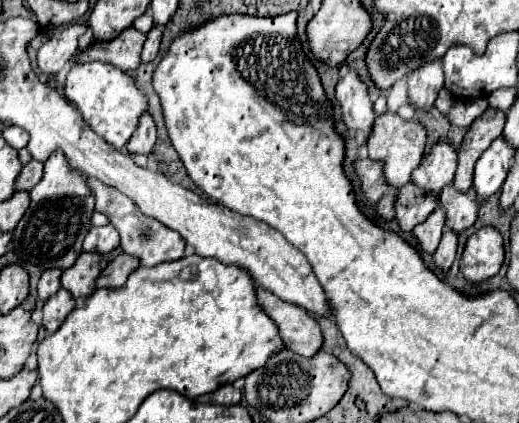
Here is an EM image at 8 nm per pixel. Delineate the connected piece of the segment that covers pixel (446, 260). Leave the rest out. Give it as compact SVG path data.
M444 230L440 246L434 252L434 264L440 266L444 272L448 272L456 258L456 248L458 248L458 234L452 230Z

